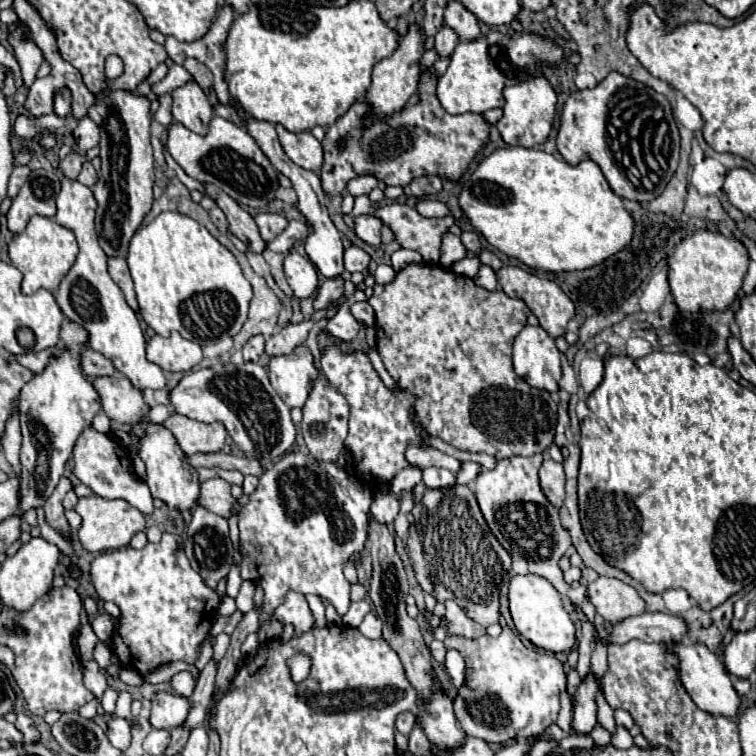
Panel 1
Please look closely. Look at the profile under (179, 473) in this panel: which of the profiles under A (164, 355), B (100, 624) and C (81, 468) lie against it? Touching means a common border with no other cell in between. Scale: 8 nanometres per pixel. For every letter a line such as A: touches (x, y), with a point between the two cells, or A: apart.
A: apart
B: apart
C: touches (149, 489)

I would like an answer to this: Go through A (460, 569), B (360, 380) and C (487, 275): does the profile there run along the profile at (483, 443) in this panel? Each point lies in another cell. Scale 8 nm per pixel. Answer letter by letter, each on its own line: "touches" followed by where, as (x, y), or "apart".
A: apart
B: touches (413, 408)
C: touches (483, 288)

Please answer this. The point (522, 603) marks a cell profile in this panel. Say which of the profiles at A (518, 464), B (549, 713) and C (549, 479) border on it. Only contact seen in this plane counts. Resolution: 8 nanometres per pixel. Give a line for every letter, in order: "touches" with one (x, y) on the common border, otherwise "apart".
A: touches (543, 577)
B: touches (552, 652)
C: apart

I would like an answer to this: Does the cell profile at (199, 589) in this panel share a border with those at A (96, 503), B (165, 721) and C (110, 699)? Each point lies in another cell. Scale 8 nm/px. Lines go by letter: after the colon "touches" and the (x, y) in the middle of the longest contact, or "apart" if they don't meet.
A: touches (113, 549)
B: apart
C: apart

